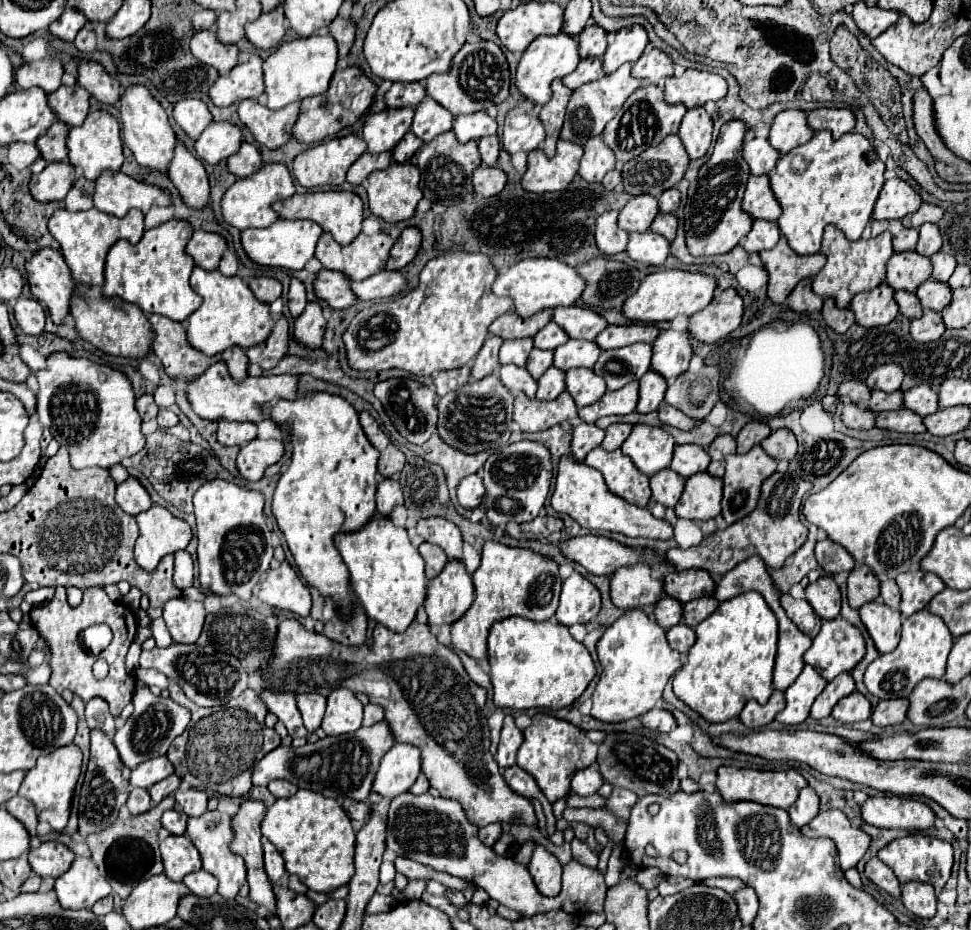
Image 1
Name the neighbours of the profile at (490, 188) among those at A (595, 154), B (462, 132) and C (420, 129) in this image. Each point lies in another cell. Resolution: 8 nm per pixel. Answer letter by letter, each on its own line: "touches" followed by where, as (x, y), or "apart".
A: apart
B: apart
C: apart

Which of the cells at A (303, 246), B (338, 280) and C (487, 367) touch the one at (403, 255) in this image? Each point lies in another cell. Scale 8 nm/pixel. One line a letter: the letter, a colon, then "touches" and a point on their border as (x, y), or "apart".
A: apart
B: apart
C: apart

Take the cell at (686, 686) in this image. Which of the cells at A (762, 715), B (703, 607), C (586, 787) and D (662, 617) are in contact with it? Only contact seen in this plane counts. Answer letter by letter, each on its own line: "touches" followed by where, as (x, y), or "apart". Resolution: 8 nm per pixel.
A: touches (759, 701)
B: touches (708, 617)
C: apart
D: apart

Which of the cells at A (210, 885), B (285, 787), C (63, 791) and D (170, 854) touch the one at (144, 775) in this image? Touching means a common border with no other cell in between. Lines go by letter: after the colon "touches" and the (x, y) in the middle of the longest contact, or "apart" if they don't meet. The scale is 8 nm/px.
A: apart
B: apart
C: apart
D: apart

